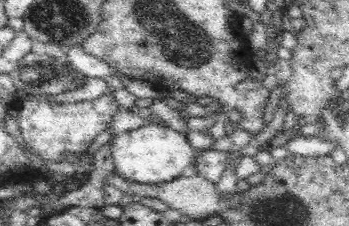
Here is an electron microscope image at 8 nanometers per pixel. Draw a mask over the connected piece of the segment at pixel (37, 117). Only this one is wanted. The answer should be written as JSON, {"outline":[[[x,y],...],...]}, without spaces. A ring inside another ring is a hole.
{"outline":[[[111,90],[94,100],[79,103],[57,104],[31,97],[23,101],[17,121],[31,151],[45,161],[62,162],[62,155],[66,153],[85,153],[95,138],[109,128],[118,108],[119,103]]]}

